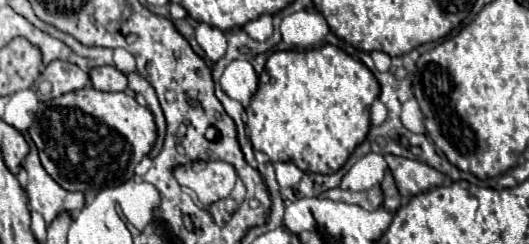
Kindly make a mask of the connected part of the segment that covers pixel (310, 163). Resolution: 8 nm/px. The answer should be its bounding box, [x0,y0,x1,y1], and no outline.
[246,44,380,174]

